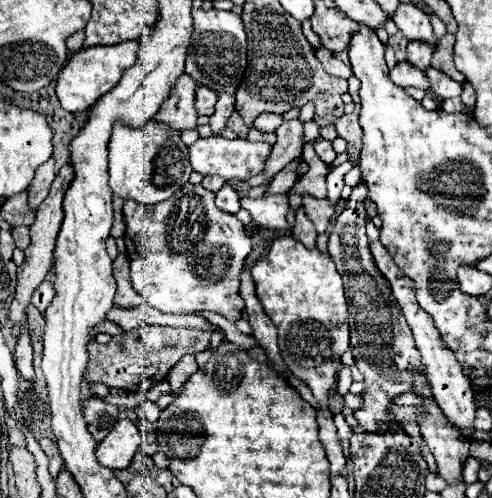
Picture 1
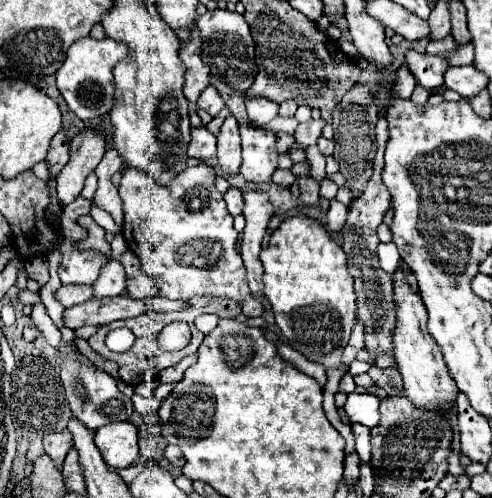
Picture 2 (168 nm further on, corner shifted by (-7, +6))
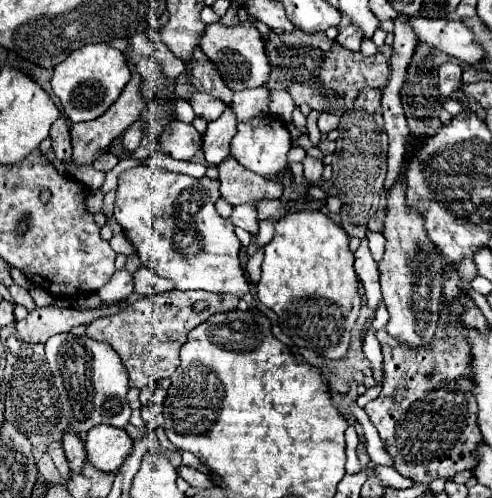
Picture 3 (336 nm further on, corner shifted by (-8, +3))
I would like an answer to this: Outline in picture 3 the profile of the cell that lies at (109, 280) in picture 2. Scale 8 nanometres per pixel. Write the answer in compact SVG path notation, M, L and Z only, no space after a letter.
M116 271L112 279L98 291L104 303L114 303L126 299L134 291L134 277L128 271Z

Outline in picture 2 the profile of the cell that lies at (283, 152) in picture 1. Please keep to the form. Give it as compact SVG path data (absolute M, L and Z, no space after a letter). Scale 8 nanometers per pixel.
M309 120L309 122L303 122L303 124L299 124L297 126L297 130L295 130L295 142L299 144L299 146L315 146L317 144L317 138L321 136L321 130L323 130L323 126L325 126L325 120Z

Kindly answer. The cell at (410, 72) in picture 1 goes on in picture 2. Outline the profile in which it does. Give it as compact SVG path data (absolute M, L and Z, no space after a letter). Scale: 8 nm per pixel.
M407 50L403 62L415 76L417 84L421 84L429 90L435 90L443 84L443 74L449 68L449 64L443 56L431 56L431 54L423 54L417 50Z

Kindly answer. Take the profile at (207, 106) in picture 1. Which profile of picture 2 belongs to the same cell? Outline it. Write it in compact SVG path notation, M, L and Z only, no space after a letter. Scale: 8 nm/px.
M207 86L207 88L203 90L203 94L199 96L199 104L197 104L197 106L203 108L203 110L207 110L211 116L217 116L217 114L225 108L225 102L223 102L223 98L219 96L219 92L217 92L215 86Z

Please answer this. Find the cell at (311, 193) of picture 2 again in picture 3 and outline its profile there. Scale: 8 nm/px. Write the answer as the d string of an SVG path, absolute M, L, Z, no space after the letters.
M306 157L302 163L304 163L304 177L306 177L310 183L318 181L320 175L322 175L324 163L322 163L320 159L312 159L312 157Z

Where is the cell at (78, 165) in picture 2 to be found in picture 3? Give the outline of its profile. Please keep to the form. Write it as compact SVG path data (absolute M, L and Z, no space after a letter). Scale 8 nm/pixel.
M132 73L132 79L128 81L128 85L124 87L124 93L120 95L120 99L116 101L116 105L112 105L112 109L108 109L108 113L104 113L100 119L96 121L88 121L88 123L74 123L70 129L72 135L72 161L76 161L78 165L84 163L94 163L102 153L108 151L108 145L112 143L112 139L116 139L118 135L122 135L134 121L140 119L142 109L146 107L146 99L142 97L142 75L140 73Z

